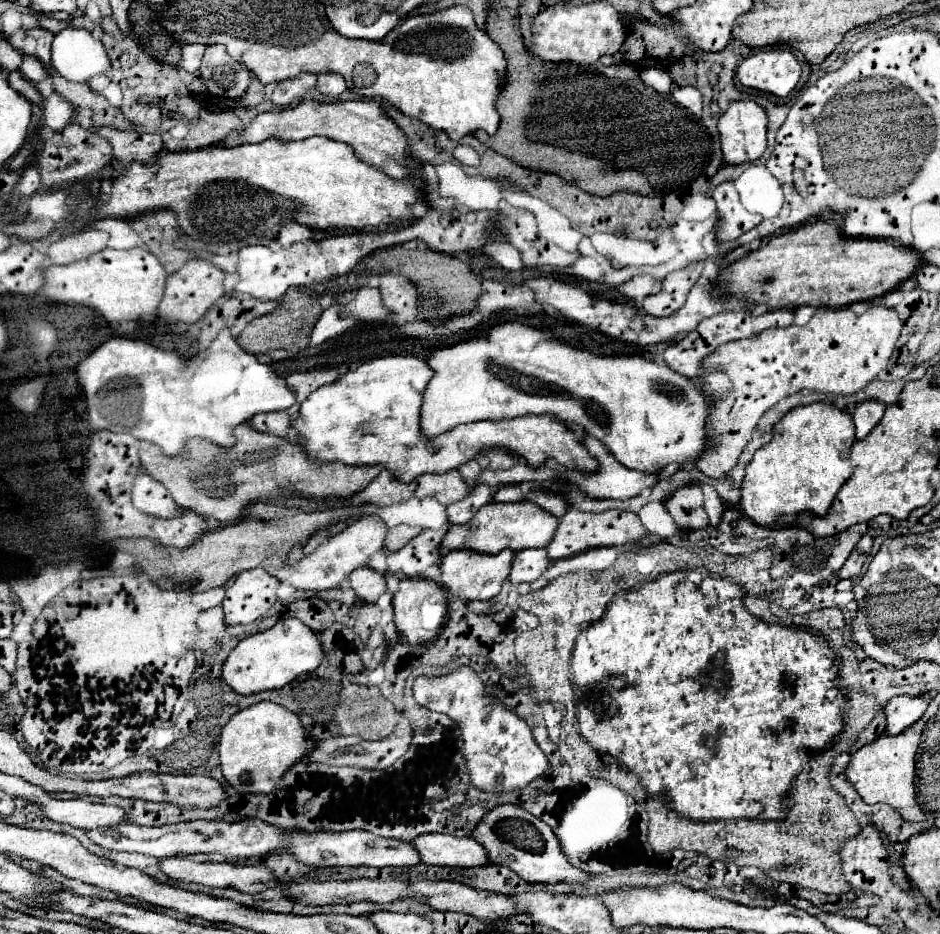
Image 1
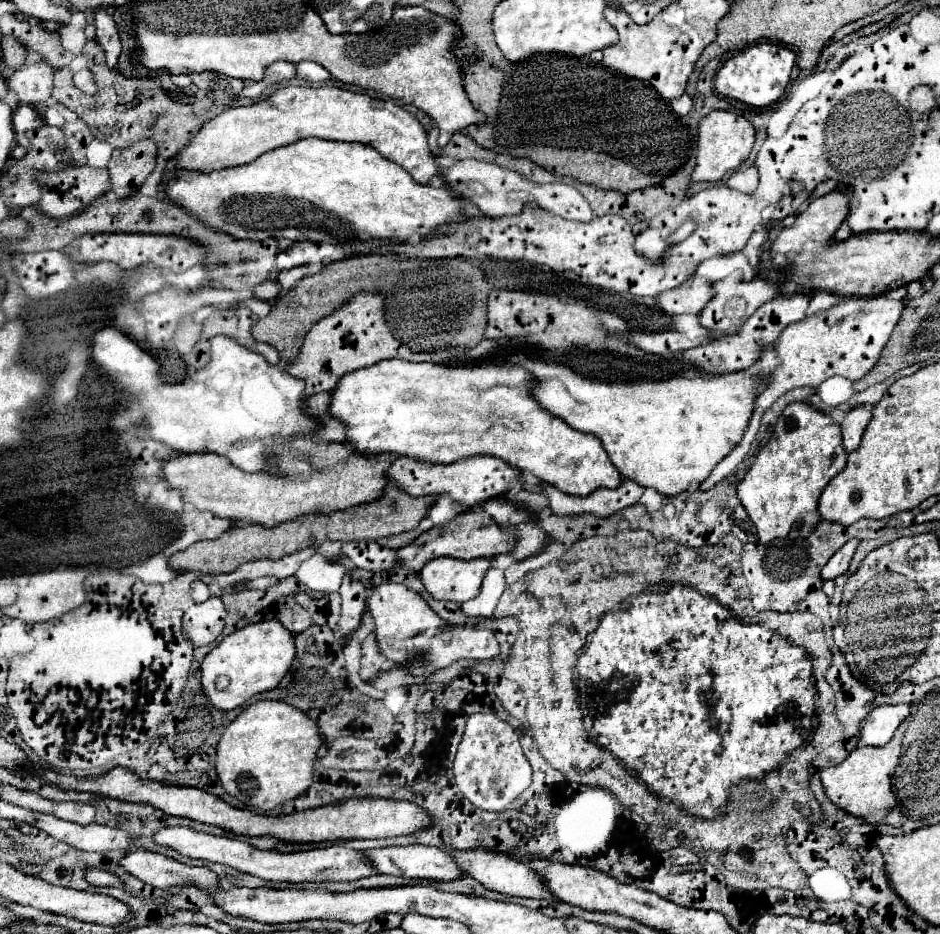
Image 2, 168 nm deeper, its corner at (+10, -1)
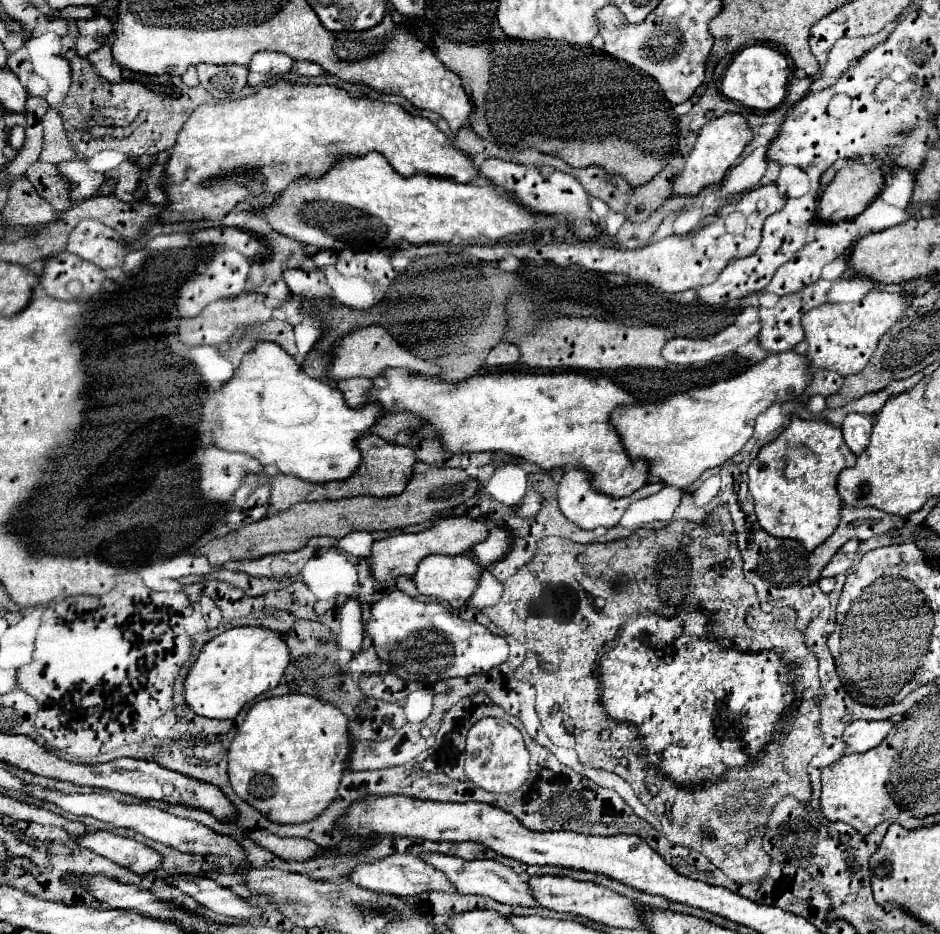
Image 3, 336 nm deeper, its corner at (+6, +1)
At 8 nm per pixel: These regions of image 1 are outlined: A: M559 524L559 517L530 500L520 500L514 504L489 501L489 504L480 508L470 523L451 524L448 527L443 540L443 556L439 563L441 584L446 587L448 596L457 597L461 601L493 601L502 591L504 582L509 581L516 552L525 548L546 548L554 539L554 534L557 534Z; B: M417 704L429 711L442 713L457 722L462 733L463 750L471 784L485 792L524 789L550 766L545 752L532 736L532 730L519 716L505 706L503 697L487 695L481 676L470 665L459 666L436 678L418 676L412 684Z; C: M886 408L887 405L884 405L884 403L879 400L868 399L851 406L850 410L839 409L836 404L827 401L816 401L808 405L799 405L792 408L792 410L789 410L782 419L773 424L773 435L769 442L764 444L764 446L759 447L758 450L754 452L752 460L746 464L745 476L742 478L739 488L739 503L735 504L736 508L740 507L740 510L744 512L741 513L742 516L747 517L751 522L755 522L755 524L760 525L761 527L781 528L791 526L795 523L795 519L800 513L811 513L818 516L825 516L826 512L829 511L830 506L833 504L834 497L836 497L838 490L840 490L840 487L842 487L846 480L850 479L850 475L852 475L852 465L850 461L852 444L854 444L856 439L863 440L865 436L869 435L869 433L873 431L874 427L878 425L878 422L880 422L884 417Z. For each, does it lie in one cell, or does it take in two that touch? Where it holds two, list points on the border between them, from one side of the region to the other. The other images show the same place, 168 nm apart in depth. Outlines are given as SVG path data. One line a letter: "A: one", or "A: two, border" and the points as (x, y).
A: two, border (515, 552), (509, 548), (502, 549), (496, 553), (458, 548), (443, 554)
B: one
C: two, border (850, 410), (849, 412), (854, 424), (854, 435), (857, 438)

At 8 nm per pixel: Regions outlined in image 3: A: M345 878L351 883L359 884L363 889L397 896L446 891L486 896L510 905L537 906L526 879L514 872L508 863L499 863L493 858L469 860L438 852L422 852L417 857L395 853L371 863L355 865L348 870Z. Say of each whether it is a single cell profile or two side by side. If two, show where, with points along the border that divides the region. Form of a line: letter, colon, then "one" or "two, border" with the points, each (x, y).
A: two, border (417, 857), (437, 867), (457, 891)

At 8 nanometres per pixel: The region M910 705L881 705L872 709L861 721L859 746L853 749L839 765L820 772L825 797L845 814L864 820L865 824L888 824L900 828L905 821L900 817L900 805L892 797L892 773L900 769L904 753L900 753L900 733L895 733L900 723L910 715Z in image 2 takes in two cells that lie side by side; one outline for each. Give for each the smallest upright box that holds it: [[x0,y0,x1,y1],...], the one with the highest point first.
[[859,705,910,747],[820,733,905,828]]

